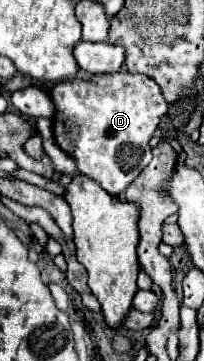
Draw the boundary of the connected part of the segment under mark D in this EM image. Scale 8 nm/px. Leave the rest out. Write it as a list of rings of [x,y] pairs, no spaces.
[[[118,71],[110,75],[92,75],[88,79],[68,79],[54,83],[50,89],[50,97],[56,107],[56,113],[52,117],[54,121],[52,129],[58,147],[76,161],[80,173],[98,181],[108,193],[113,193],[112,195],[123,193],[136,179],[136,175],[150,163],[152,149],[148,143],[154,137],[160,119],[168,113],[168,103],[164,101],[156,81],[150,79],[148,75]]]

